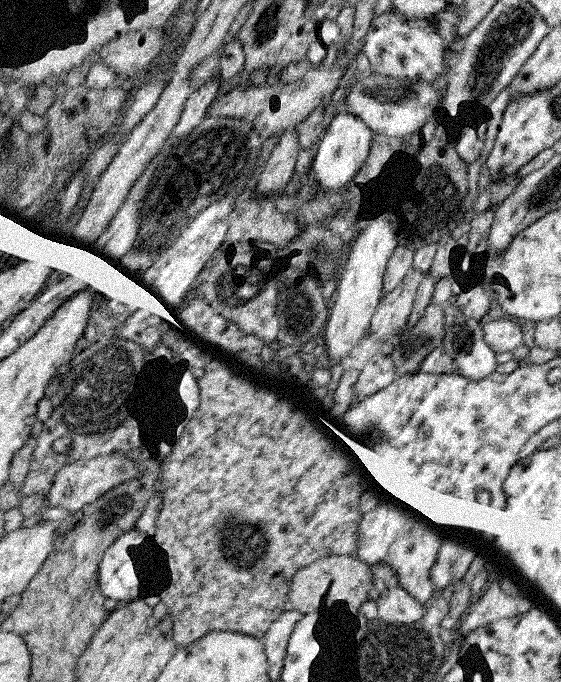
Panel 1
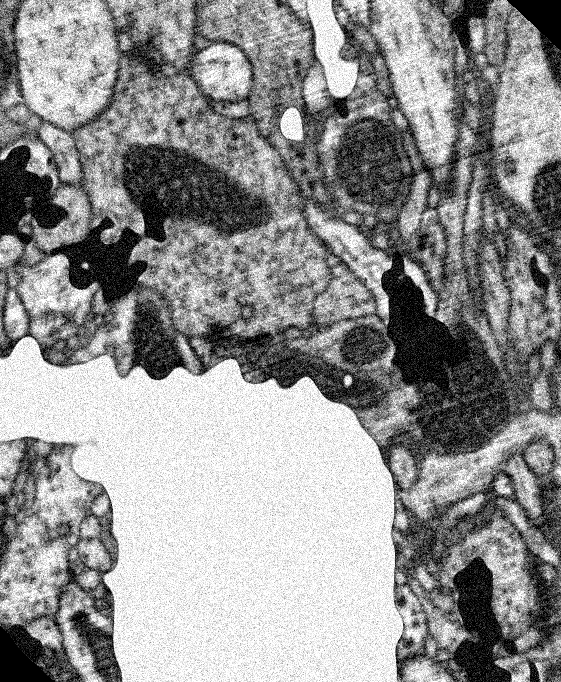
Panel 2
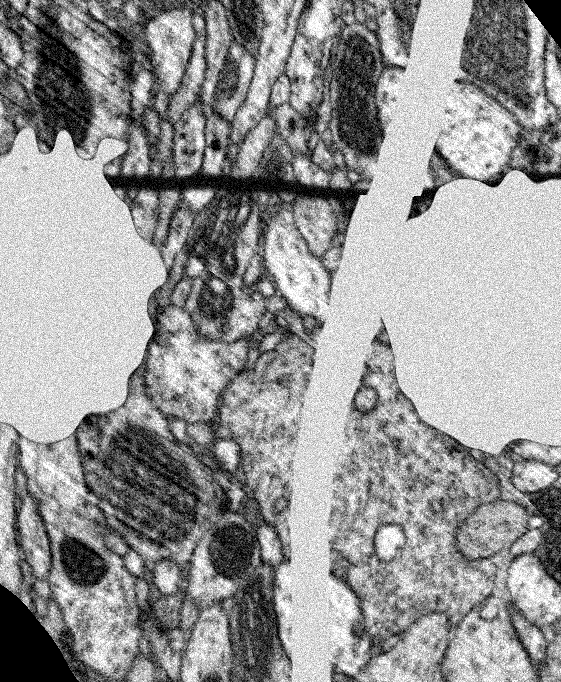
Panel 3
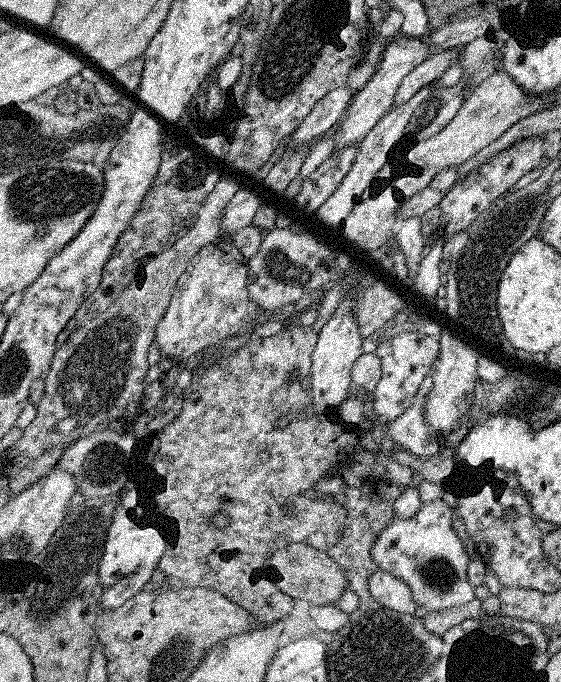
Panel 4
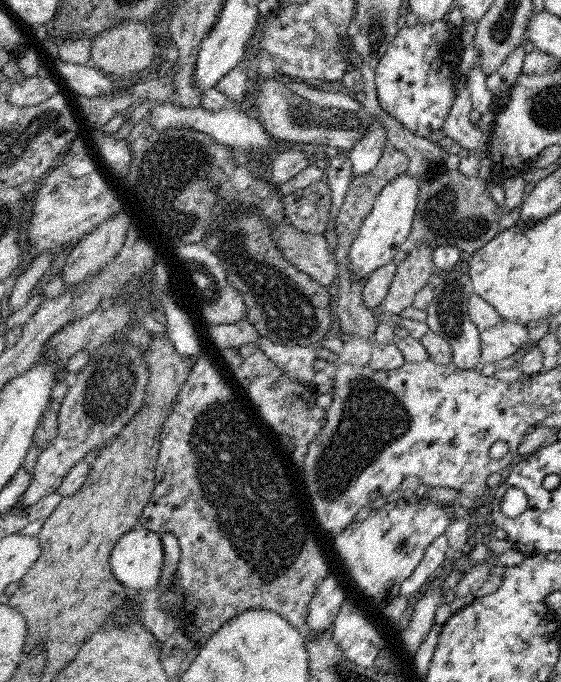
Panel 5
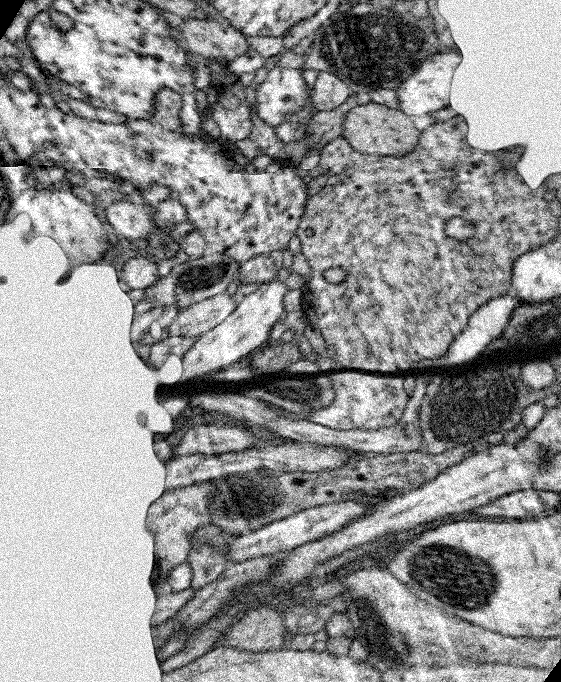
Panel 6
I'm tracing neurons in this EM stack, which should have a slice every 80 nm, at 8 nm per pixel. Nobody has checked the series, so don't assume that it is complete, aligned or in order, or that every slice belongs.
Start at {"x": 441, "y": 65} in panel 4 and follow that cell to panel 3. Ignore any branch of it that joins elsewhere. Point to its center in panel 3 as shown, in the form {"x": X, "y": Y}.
{"x": 189, "y": 92}

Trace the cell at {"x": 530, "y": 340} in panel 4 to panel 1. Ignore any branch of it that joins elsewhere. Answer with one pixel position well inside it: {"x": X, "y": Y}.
{"x": 554, "y": 259}

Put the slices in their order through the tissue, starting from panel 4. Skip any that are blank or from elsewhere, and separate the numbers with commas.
4, 3, 6, 1, 2, 5

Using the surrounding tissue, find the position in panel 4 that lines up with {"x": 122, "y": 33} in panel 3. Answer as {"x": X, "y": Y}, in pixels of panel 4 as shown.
{"x": 370, "y": 28}

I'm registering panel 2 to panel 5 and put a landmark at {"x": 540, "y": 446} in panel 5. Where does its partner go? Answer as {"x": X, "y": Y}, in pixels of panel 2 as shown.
{"x": 19, "y": 475}

